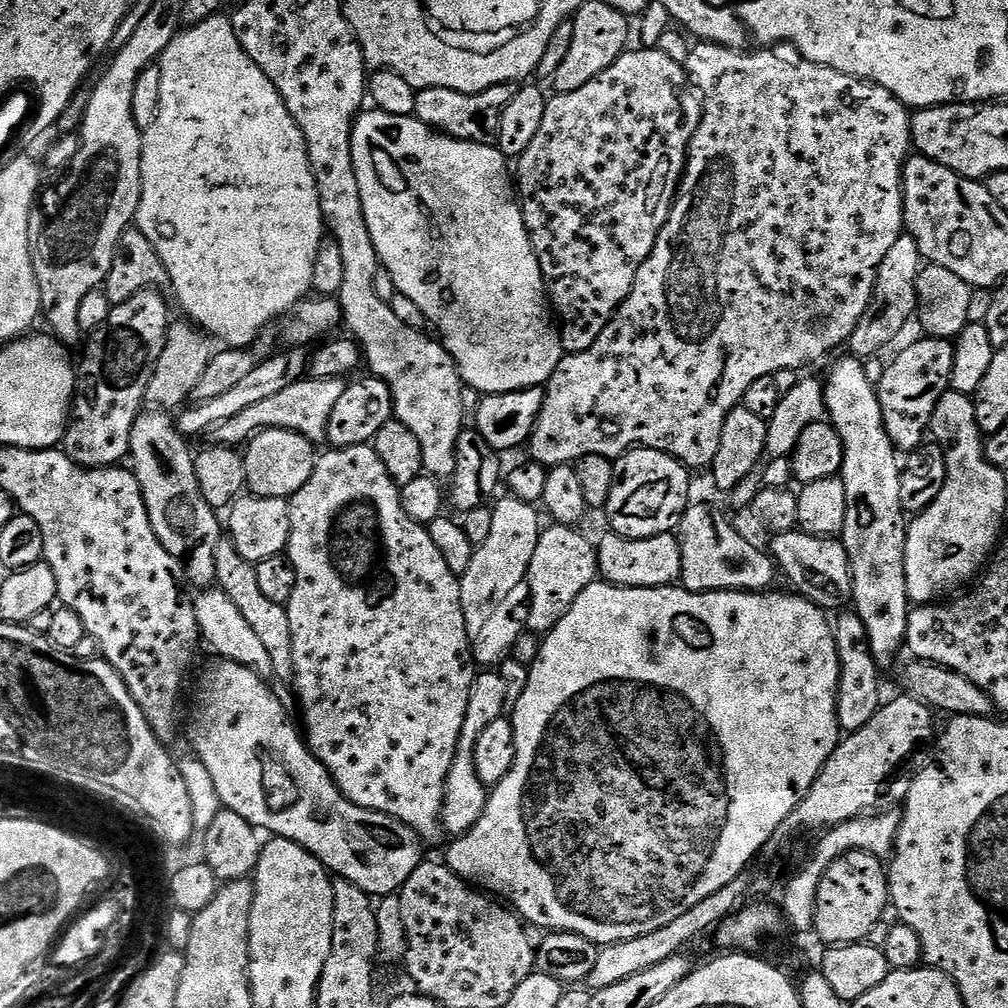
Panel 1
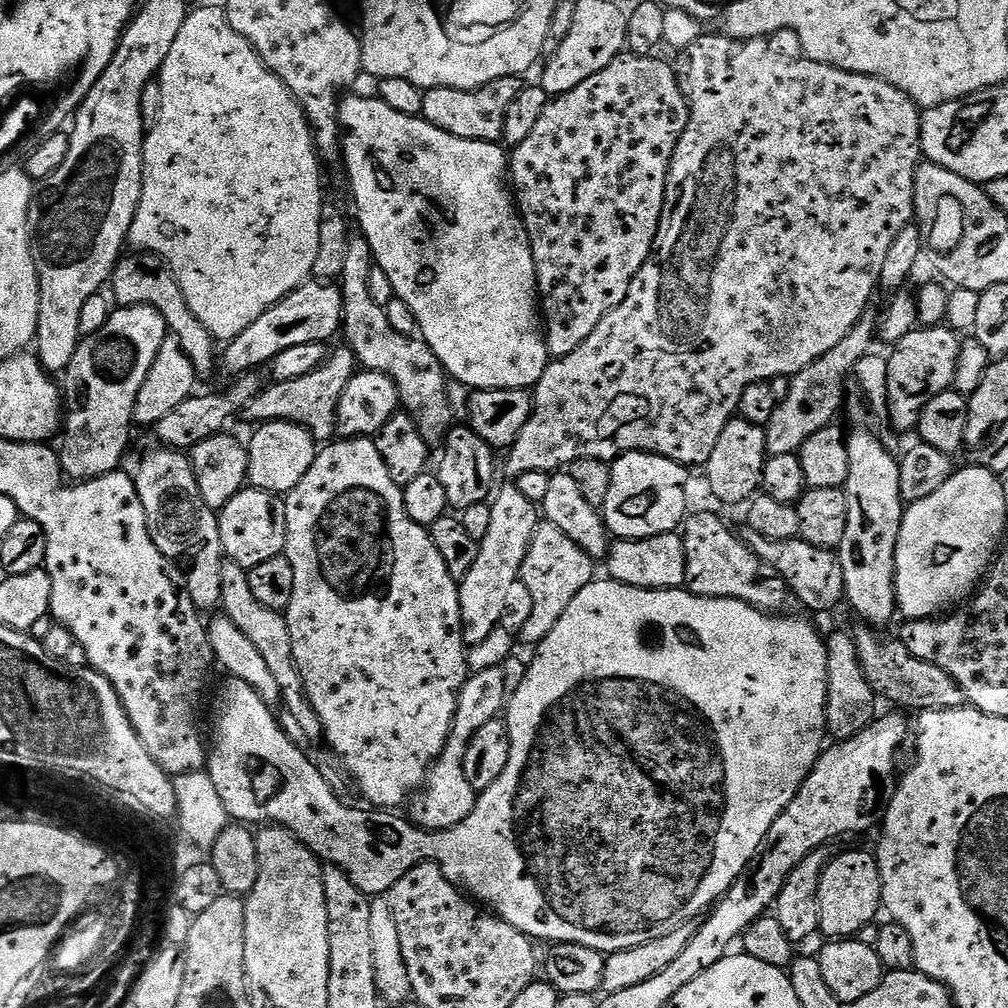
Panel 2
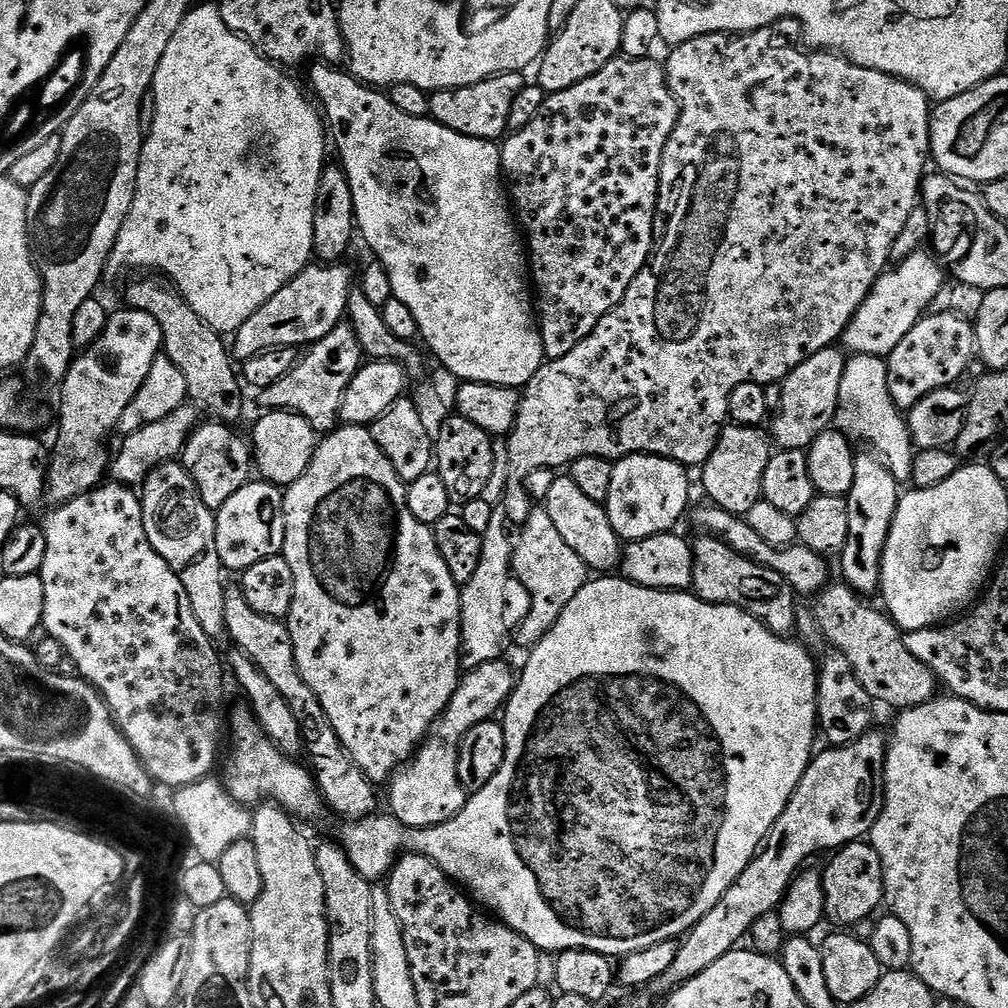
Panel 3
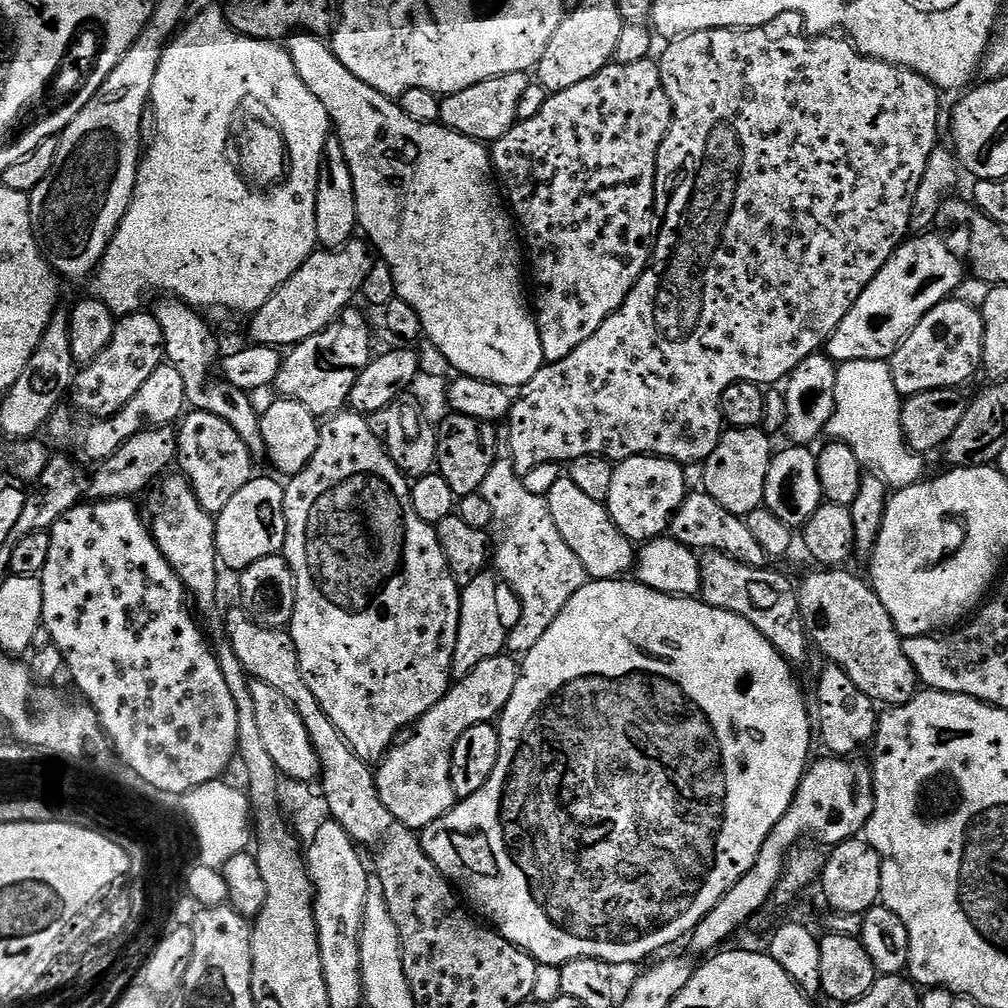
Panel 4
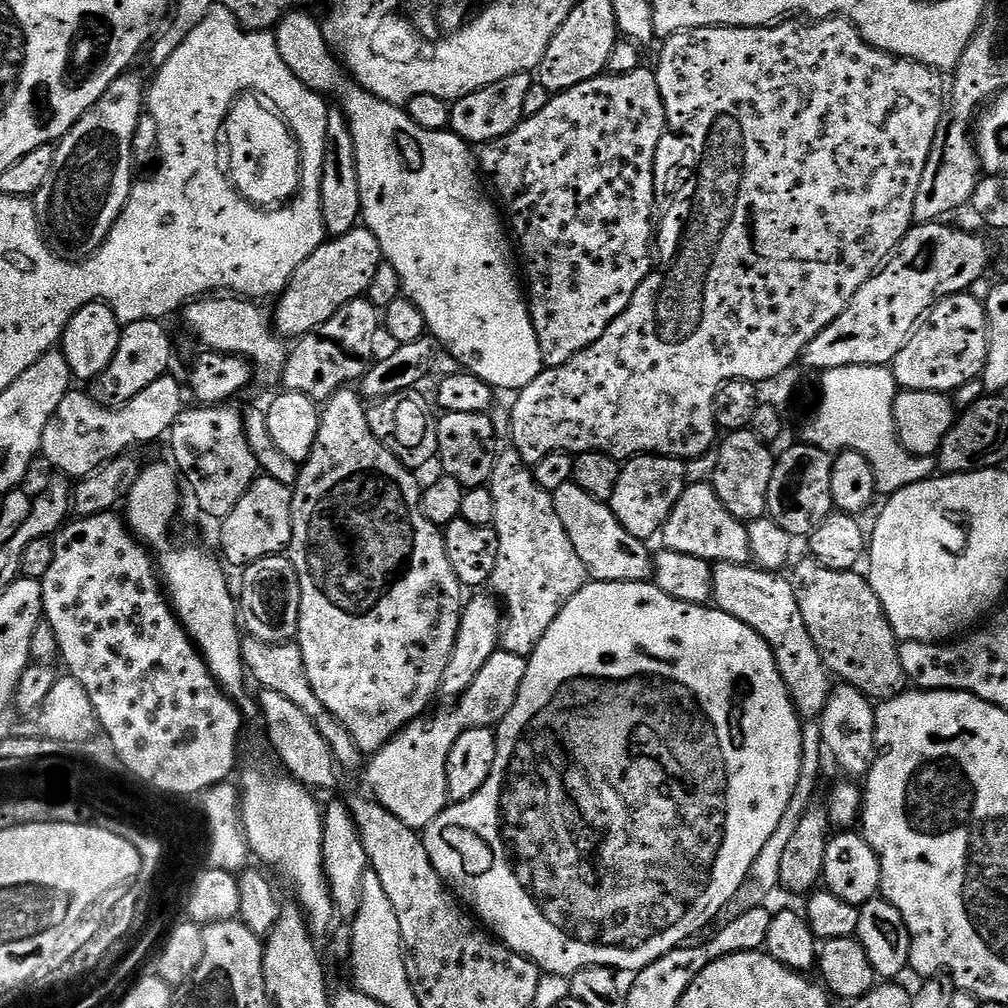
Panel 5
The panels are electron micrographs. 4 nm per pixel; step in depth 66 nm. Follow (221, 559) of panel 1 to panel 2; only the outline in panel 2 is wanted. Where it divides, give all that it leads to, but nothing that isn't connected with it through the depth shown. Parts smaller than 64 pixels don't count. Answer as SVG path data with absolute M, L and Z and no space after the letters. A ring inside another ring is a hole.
M225 562L222 566L220 608L223 615L228 616L234 622L234 626L238 626L238 630L242 630L242 634L246 634L246 638L250 638L250 642L254 642L255 648L261 652L268 669L278 681L283 711L286 710L292 715L293 722L304 731L304 736L310 743L321 743L324 740L322 718L318 718L314 706L310 706L310 698L304 689L298 666L294 662L294 646L290 642L287 615L262 606L262 602L258 602L258 597L254 595L254 590L250 590L248 569L231 562Z

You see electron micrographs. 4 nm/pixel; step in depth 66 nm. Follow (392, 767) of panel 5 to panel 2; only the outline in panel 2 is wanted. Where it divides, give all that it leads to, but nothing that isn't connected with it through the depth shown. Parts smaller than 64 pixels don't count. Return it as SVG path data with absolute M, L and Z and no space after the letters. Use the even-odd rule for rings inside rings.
M500 666L481 668L473 671L464 683L446 746L440 757L432 763L422 791L410 804L410 819L419 828L441 832L470 818L470 810L474 810L478 794L470 786L470 782L466 782L466 746L470 746L470 738L474 738L474 734L478 734L478 730L486 726L486 722L497 719L505 711L510 699L510 684L508 688L508 680L502 669Z

